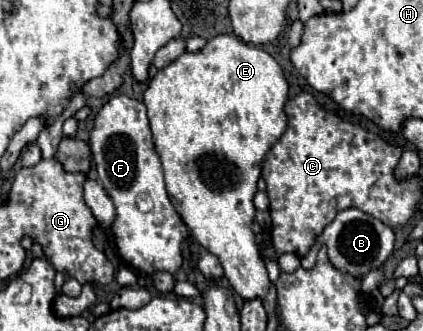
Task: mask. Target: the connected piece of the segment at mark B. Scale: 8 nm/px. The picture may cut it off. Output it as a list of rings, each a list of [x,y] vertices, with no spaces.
[[[346,208],[346,210],[338,212],[338,216],[322,230],[322,234],[318,234],[318,238],[314,240],[310,252],[302,258],[304,268],[314,266],[316,254],[318,254],[322,244],[328,246],[330,262],[336,268],[340,268],[344,272],[350,272],[352,276],[364,276],[370,270],[380,268],[386,262],[386,258],[392,254],[392,250],[394,250],[394,232],[392,232],[390,226],[376,220],[374,216],[370,216],[370,214],[366,214],[358,208]]]

